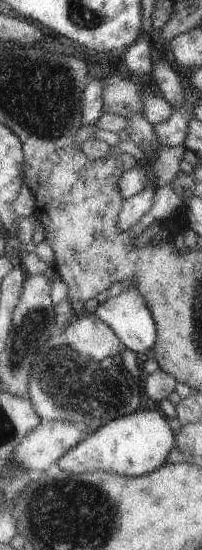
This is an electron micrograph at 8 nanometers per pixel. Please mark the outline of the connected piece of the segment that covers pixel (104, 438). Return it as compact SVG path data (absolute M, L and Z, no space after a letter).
M136 410L110 420L98 430L89 432L55 464L60 470L73 474L103 471L134 477L150 473L165 463L174 443L172 430L161 415L157 410Z

